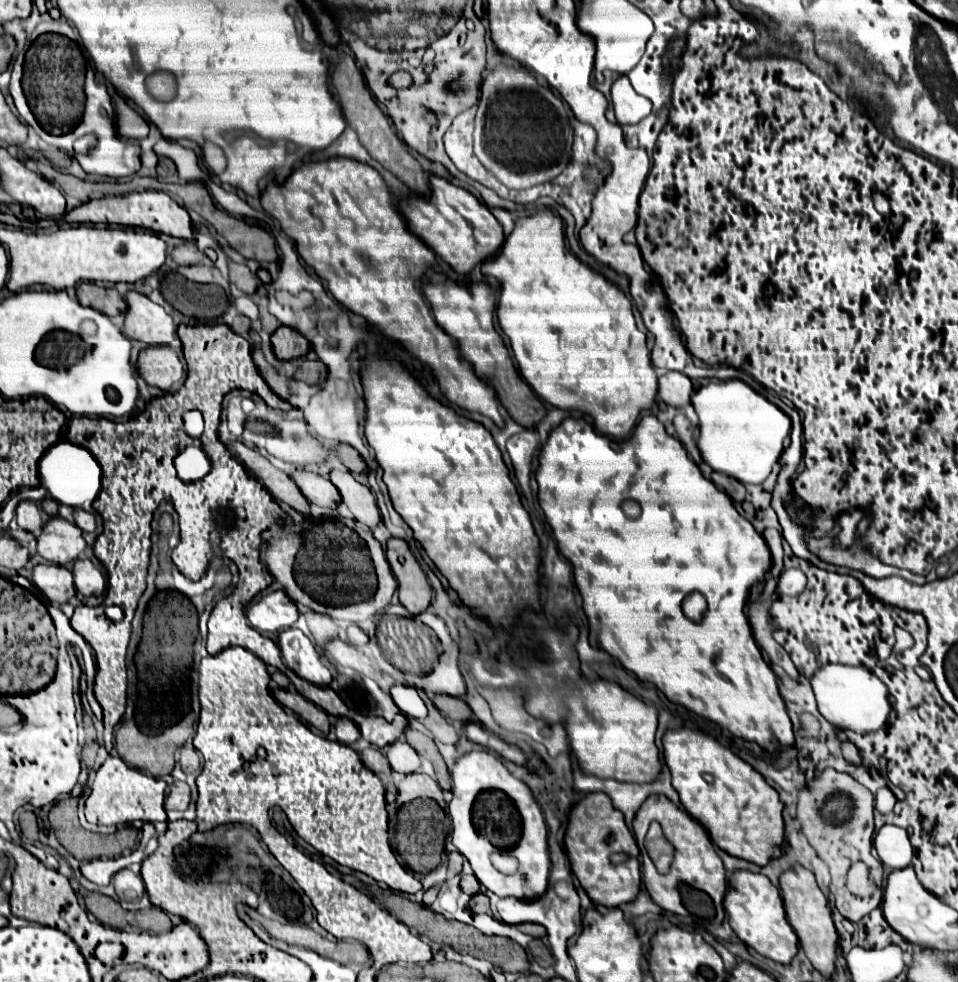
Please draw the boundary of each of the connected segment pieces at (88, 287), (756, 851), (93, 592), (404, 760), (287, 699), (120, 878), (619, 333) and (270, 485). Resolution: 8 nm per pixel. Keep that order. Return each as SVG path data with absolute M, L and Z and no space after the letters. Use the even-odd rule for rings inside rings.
M88 282L80 284L76 290L76 296L82 306L90 306L94 310L100 310L102 314L108 314L108 316L118 316L116 302L120 302L120 314L124 314L128 308L126 300L122 296L116 298L116 294L118 292L114 288L100 288L100 286L88 284Z
M690 728L668 730L662 738L662 746L680 802L686 812L706 828L720 850L756 866L766 866L772 858L782 856L786 842L782 820L784 804L778 792L768 786L750 764L740 760L730 748L720 746L714 738ZM706 774L714 776L712 784L704 780Z
M80 558L74 562L74 584L76 590L86 598L100 596L104 592L104 578L88 558Z
M395 742L388 746L387 759L392 769L403 774L418 772L420 758L407 743Z
M274 690L274 698L288 710L292 710L294 714L298 714L298 718L302 722L306 722L308 726L312 726L314 730L322 732L324 736L328 736L330 732L330 720L328 714L324 710L320 710L316 704L312 704L310 700L306 700L302 694L294 694L288 690Z
M120 870L114 878L112 884L116 888L116 894L120 900L140 900L146 893L144 882L141 876L136 876L130 870Z
M542 210L536 216L528 216L528 218L520 218L512 230L512 234L506 238L500 254L494 260L488 260L482 264L482 274L486 278L494 278L498 284L498 302L496 302L496 320L498 326L502 330L502 334L510 340L510 350L514 356L514 362L518 366L518 374L530 384L530 388L546 402L550 402L552 406L560 408L560 410L578 410L586 416L592 418L596 432L604 434L604 436L612 436L618 440L624 440L630 436L630 432L634 430L634 426L638 424L638 416L644 410L650 410L656 402L658 396L658 376L654 372L654 366L650 362L650 352L646 346L646 336L644 332L640 332L636 328L636 320L632 314L632 304L628 306L628 298L626 294L612 284L610 280L606 280L602 274L594 272L592 268L588 268L586 264L582 264L564 244L564 230L562 230L562 220L550 212L550 210Z
M238 444L236 448L236 456L246 464L246 468L264 484L264 488L280 502L288 504L290 508L298 510L304 516L310 516L310 504L304 498L304 494L300 492L300 488L296 486L296 482L282 470L274 468L268 458L260 456L256 450Z

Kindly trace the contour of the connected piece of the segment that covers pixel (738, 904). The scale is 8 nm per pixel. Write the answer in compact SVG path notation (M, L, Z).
M746 870L732 874L730 890L724 898L724 908L732 930L746 946L754 948L760 956L780 964L790 964L794 960L798 954L798 936L786 920L780 890L764 874L752 874Z

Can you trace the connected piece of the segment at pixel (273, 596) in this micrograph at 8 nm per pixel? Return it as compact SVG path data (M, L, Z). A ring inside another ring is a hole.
M276 590L248 608L248 620L260 632L280 632L298 620L298 608L284 590Z

